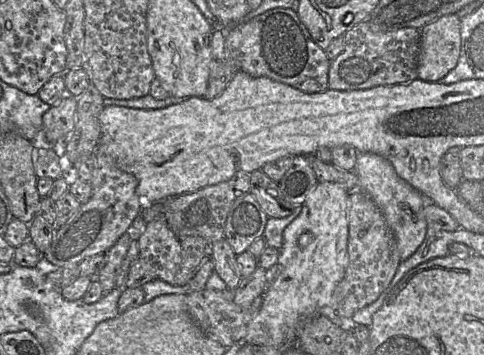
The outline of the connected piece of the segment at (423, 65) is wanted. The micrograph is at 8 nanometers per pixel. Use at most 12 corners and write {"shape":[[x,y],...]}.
{"shape":[[461,18],[421,29],[418,78],[439,82],[458,64]]}

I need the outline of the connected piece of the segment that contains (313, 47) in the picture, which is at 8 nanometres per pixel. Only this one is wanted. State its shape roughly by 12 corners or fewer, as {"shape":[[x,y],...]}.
{"shape":[[295,9],[225,31],[236,71],[305,93],[331,61]]}

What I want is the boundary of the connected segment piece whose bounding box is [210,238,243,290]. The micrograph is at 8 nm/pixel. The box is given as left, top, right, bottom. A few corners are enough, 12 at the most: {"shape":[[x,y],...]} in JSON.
{"shape":[[225,238],[210,244],[214,271],[235,290],[242,280]]}

